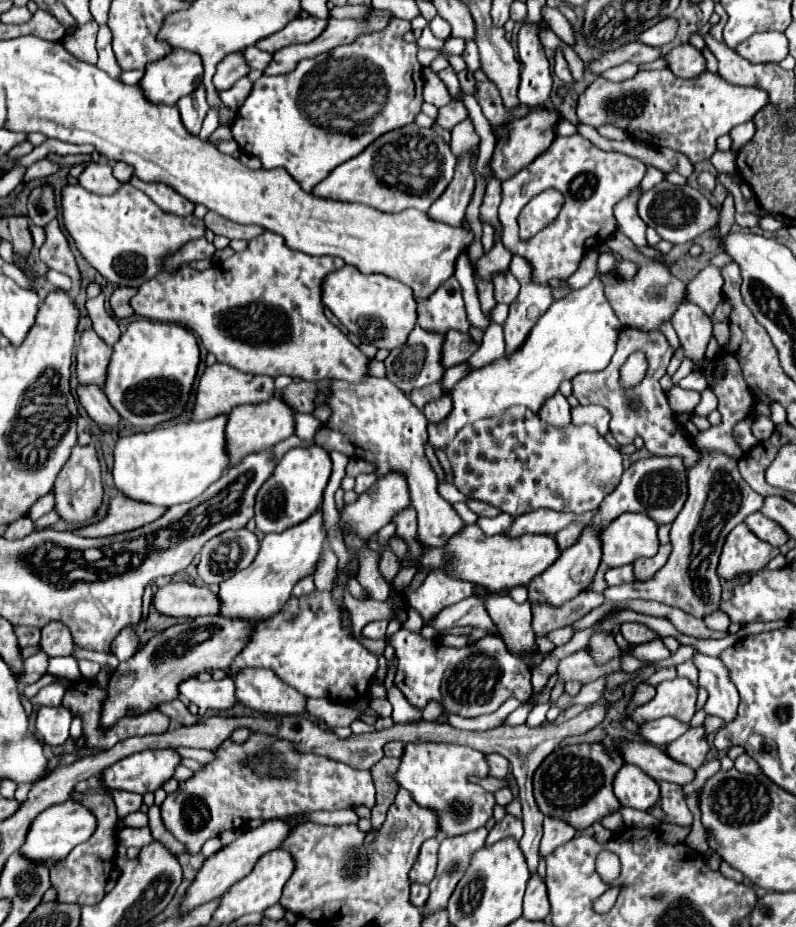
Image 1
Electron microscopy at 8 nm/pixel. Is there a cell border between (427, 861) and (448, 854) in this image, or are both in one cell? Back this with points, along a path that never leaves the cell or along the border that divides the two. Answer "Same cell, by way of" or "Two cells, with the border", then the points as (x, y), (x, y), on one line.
Two cells, with the border (428, 885), (432, 881), (432, 878), (434, 878), (438, 867), (438, 850), (440, 847), (440, 837)

